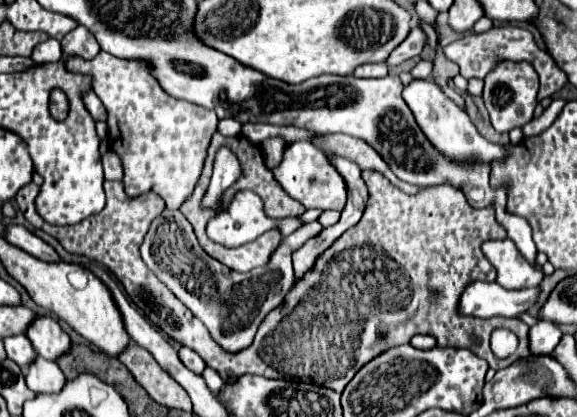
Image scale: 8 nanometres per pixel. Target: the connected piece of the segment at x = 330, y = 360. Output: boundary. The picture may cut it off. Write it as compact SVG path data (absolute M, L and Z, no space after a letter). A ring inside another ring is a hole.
M362 171L362 179L370 191L362 219L352 229L348 229L340 239L336 239L330 249L326 249L320 255L320 261L316 261L316 265L312 267L312 273L308 273L308 277L304 277L304 281L296 283L290 289L288 297L284 299L284 305L278 305L276 309L272 309L272 313L268 313L268 317L262 321L262 325L256 333L254 343L250 347L242 349L240 353L228 353L228 351L220 349L220 345L210 337L208 329L204 329L204 325L190 313L190 309L182 301L178 301L176 295L170 293L168 287L164 283L160 283L160 279L144 265L144 261L140 257L140 245L150 229L150 223L165 208L165 203L159 195L144 193L138 197L128 197L122 181L104 181L106 207L98 215L86 217L84 221L80 221L76 225L68 225L68 227L48 225L36 213L36 209L34 209L34 197L38 193L36 183L24 185L16 195L16 203L18 203L18 209L22 211L22 215L36 229L42 229L48 235L52 235L54 239L58 239L60 245L68 253L84 255L90 261L96 261L96 265L110 269L118 277L118 281L124 285L132 303L136 307L140 307L152 323L156 323L164 333L168 333L180 345L194 349L206 361L206 365L214 367L222 375L224 381L226 379L234 381L234 377L250 373L250 375L262 375L268 379L288 379L288 381L326 385L328 389L342 393L342 389L348 385L348 381L370 359L384 353L384 349L408 343L416 333L434 335L438 339L440 347L448 345L448 347L470 349L478 357L486 359L492 369L502 369L520 357L528 357L530 355L528 325L524 321L508 319L508 317L490 317L488 321L476 321L472 317L458 313L460 295L464 293L464 287L468 283L472 283L474 279L478 279L478 281L496 279L494 267L490 265L490 261L486 259L486 255L480 249L484 241L506 237L506 231L494 221L492 209L490 207L480 209L480 211L472 209L464 197L464 193L452 185L424 187L416 195L406 195L398 187L392 187L392 183L376 171ZM350 277L368 277L368 285L364 285L364 289L360 289L360 293L356 293L356 297L344 297L344 301L340 301L340 297L332 297L332 285L348 285ZM498 327L506 327L506 329L514 331L514 335L520 341L516 353L506 359L494 357L494 353L490 349L490 335ZM472 335L480 337L482 343L474 345Z

